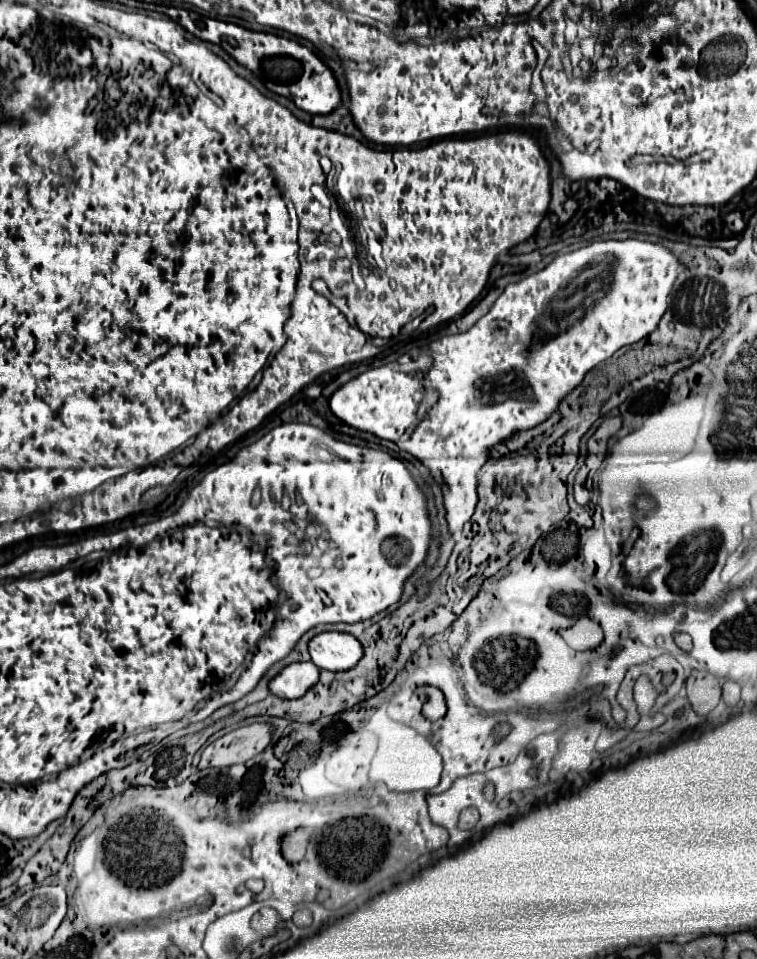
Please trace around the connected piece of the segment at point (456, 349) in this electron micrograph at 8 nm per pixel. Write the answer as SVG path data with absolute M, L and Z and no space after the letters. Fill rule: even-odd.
M642 240L592 242L586 248L556 256L540 272L508 284L490 312L470 330L446 335L421 348L412 348L396 361L348 380L332 394L330 408L348 426L396 442L402 450L414 454L428 466L432 476L442 476L442 482L452 488L444 500L446 520L452 534L458 538L462 526L474 514L478 502L478 474L490 458L490 448L510 440L520 430L530 430L548 420L558 410L560 402L582 384L586 372L610 358L622 346L652 334L668 308L668 294L680 268L680 260L666 246ZM604 266L616 266L614 272L610 272L610 278L606 276ZM428 387L436 390L440 399L426 412L426 420L414 428L410 438L402 440L412 426L414 412Z

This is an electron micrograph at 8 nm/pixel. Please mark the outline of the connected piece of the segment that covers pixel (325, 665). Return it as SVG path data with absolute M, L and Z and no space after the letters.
M322 632L308 644L312 662L322 670L350 670L362 658L362 644L352 634Z

